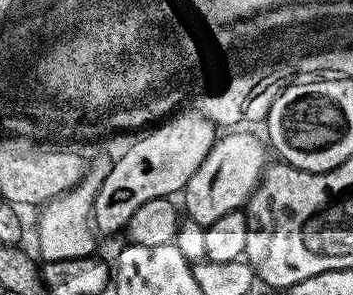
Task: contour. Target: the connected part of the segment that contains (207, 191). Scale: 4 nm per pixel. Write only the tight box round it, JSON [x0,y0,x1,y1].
[182,130,268,228]

